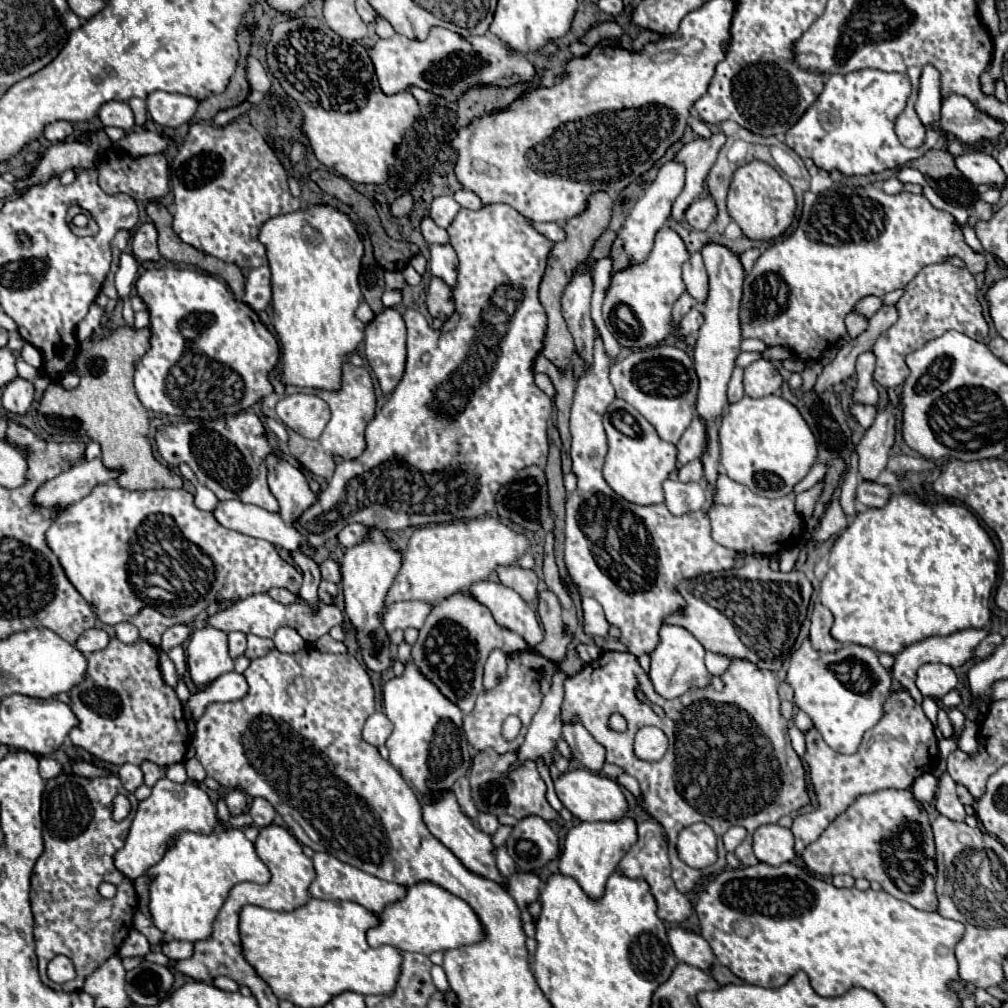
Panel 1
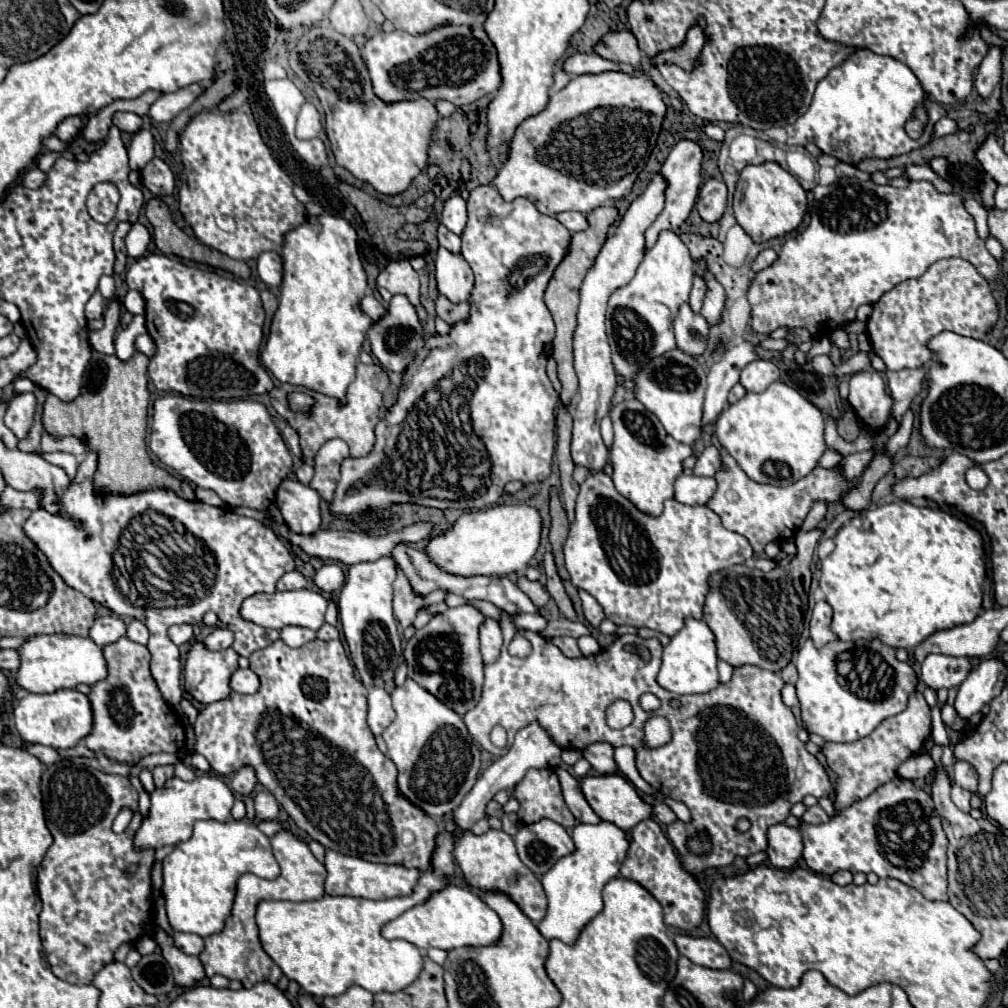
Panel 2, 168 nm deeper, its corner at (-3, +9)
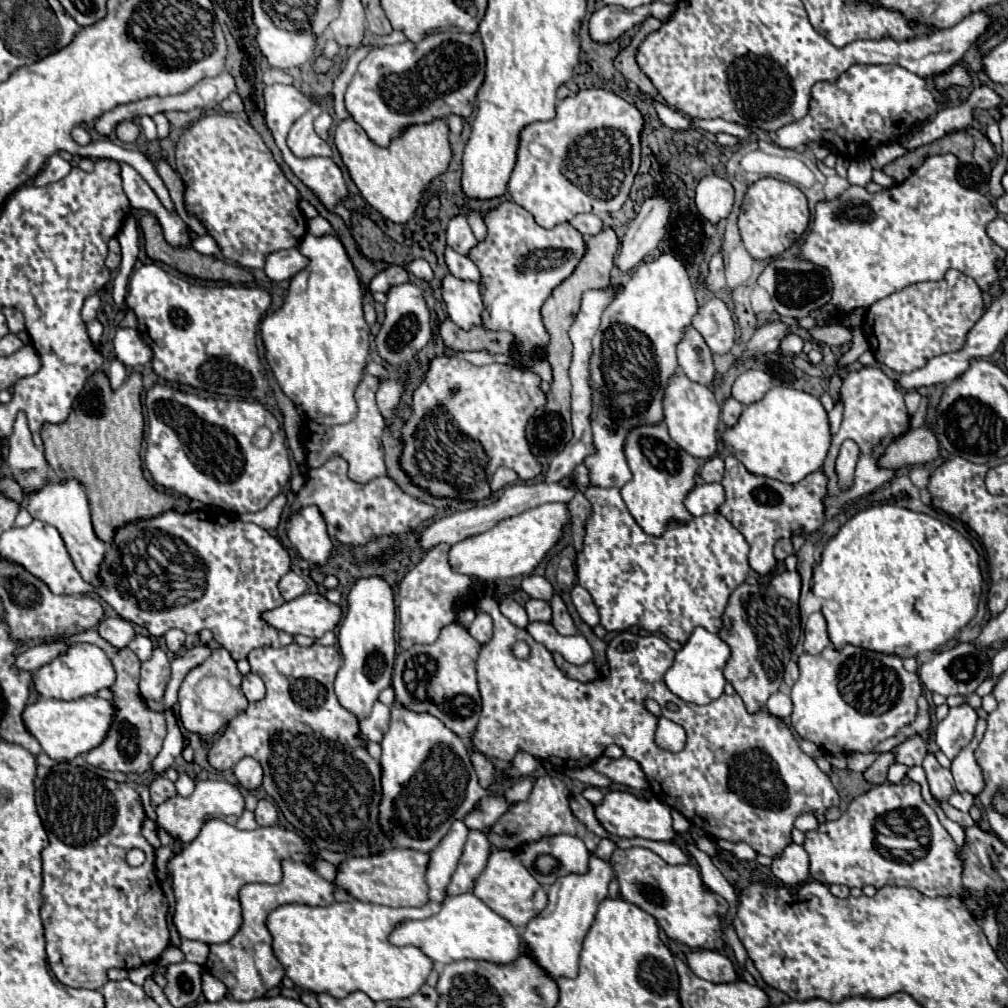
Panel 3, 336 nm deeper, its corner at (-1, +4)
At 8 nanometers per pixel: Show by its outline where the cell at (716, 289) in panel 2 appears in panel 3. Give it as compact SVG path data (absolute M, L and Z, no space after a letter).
M712 298L704 306L698 308L698 314L692 320L692 326L704 336L706 344L712 352L730 352L734 348L734 320L730 308L720 300Z

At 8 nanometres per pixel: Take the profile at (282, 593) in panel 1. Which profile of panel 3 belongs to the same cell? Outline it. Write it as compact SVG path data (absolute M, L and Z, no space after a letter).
M288 572L286 576L282 576L278 588L280 588L280 594L284 596L284 600L292 600L292 598L302 596L306 592L306 582L298 574Z

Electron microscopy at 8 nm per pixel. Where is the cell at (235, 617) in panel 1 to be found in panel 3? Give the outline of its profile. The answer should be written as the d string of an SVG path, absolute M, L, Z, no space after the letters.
M302 594L274 610L262 612L262 620L276 630L304 634L318 640L324 632L336 628L340 608L320 594Z

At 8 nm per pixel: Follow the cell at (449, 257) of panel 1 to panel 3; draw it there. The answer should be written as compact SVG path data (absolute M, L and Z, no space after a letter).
M450 272L442 280L442 298L448 306L448 316L464 330L480 324L480 314L484 310L480 288L470 280L458 280Z

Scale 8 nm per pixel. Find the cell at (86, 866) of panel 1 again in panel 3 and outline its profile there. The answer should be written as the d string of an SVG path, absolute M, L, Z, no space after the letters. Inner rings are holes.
M60 762L54 768L46 768L46 766L38 766L38 778L36 778L36 806L38 806L38 814L42 818L44 830L50 838L50 844L42 850L42 922L44 922L44 938L46 938L46 954L48 954L48 966L54 972L54 976L70 988L90 988L90 990L98 990L102 988L102 984L106 982L106 972L110 968L136 968L140 964L148 964L160 958L162 950L170 944L170 934L168 934L168 926L166 926L166 912L168 912L168 902L166 896L162 894L162 888L156 880L154 874L154 848L146 842L146 838L140 832L140 824L144 818L144 808L140 804L140 796L136 792L136 788L130 788L126 782L114 782L114 780L106 780L96 776L94 772L88 772L80 766L72 766L68 762ZM132 848L140 848L146 854L146 862L138 868L130 868L126 864L126 854Z

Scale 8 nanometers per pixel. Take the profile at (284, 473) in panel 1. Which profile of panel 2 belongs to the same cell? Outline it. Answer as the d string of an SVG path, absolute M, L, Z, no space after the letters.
M284 479L284 483L278 487L276 503L290 531L300 535L320 531L320 495L316 495L312 487L296 479Z

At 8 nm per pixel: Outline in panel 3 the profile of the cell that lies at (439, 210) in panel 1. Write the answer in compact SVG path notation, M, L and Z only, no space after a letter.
M460 214L454 216L446 226L446 242L450 248L454 248L458 254L464 254L464 256L468 256L470 248L478 244L478 240L470 230L468 220Z

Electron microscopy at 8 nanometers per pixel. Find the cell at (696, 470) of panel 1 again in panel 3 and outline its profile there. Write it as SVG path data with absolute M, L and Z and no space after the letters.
M712 456L700 468L700 476L704 482L720 482L724 474L724 460L720 456Z

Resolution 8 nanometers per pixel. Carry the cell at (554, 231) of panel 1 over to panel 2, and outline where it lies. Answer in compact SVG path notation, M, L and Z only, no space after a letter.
M558 213L556 219L560 219L560 223L564 223L572 233L584 231L588 227L588 221L586 221L584 213Z

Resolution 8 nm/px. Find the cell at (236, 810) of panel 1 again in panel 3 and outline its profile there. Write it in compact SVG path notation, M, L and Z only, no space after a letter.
M242 758L234 766L234 776L244 790L256 790L262 784L262 766L254 758Z

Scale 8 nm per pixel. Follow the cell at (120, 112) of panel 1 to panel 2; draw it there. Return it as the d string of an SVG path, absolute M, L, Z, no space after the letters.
M116 113L114 115L114 125L124 131L124 133L136 133L142 127L142 117L138 117L136 113Z

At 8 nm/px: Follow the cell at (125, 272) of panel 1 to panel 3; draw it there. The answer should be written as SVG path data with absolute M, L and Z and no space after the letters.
M114 358L114 360L110 362L108 378L110 378L110 386L112 386L112 388L118 388L118 386L124 382L124 378L126 378L126 366L124 366L118 358Z

